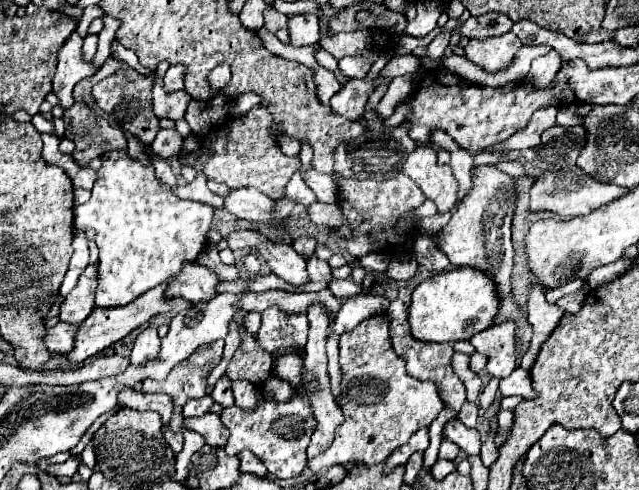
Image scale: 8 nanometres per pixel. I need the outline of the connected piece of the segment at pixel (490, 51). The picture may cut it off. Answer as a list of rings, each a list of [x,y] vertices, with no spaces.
[[[507,32],[489,40],[469,40],[469,44],[465,46],[465,56],[483,70],[497,72],[513,62],[517,48],[521,48],[521,40],[515,38],[513,32]]]

